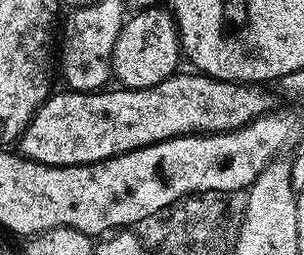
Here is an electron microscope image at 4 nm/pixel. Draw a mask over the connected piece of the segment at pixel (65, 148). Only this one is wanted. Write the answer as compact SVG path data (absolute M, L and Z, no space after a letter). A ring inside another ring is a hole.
M174 74L150 88L114 87L114 92L54 91L41 109L33 115L33 121L25 127L19 137L20 155L41 164L62 168L68 164L94 164L160 140L176 136L191 136L211 132L230 132L247 126L252 120L270 111L274 93L264 92L264 87L255 84L238 84L231 80L216 80L214 76Z

